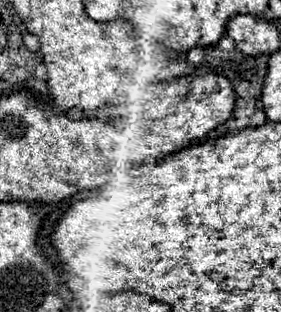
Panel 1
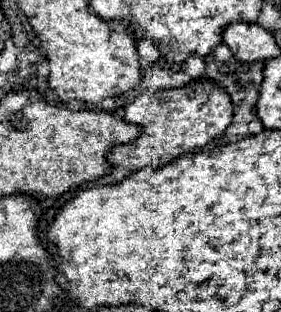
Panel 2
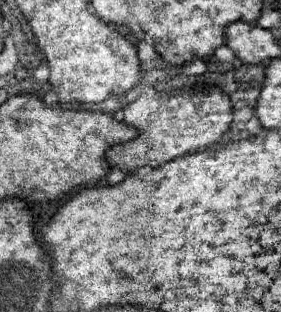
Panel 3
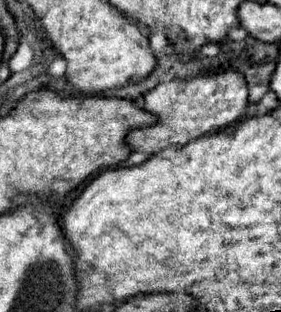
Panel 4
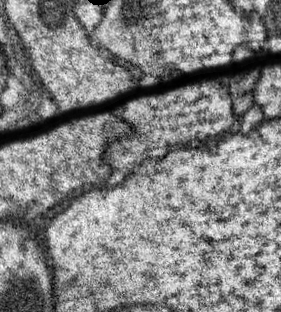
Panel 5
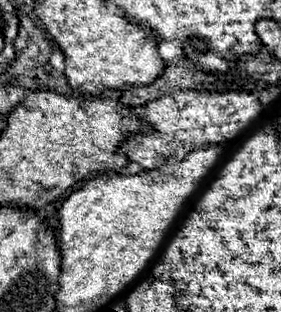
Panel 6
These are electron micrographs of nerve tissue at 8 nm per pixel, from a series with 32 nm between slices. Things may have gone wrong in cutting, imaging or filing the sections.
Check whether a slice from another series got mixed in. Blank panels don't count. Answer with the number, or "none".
none

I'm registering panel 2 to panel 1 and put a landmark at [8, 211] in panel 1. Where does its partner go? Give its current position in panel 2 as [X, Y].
[14, 201]

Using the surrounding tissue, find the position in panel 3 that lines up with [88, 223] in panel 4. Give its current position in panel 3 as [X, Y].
[65, 237]

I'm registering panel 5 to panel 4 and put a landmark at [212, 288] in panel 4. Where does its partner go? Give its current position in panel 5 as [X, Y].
[192, 302]

